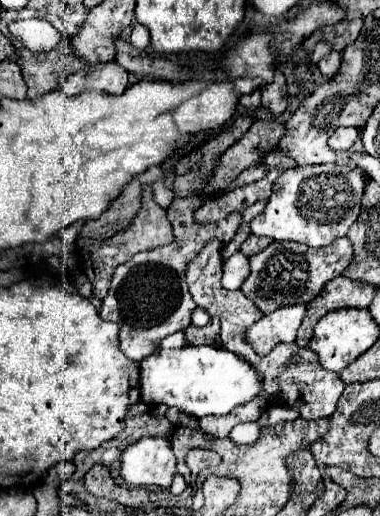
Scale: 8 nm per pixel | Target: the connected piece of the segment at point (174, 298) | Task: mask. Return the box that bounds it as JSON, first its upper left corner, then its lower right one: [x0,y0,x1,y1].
[99,195,241,361]

